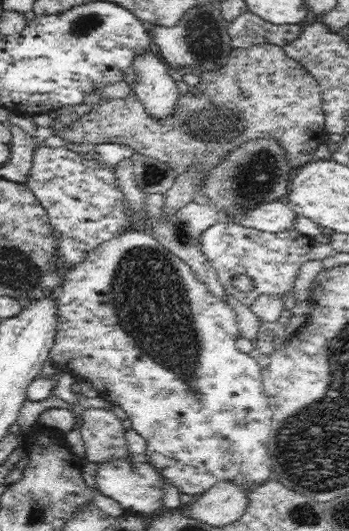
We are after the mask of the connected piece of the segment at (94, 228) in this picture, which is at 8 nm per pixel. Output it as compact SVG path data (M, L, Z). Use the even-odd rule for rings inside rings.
M65 145L37 146L25 183L45 208L50 227L61 233L61 237L57 238L59 259L53 260L55 265L61 265L61 271L81 264L93 249L105 244L130 224L125 211L131 208L131 204L117 184L115 168L109 168L97 162L97 159L85 159L84 153L85 148L75 152Z

